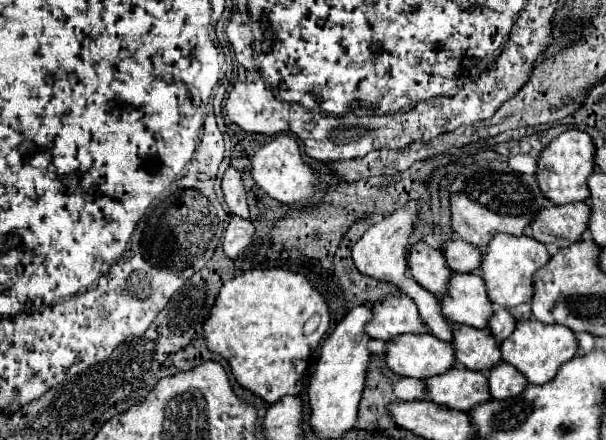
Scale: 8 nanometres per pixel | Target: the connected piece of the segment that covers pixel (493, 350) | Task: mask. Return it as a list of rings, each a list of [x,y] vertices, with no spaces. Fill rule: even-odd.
[[[451,323],[451,329],[457,365],[463,365],[473,371],[491,371],[503,361],[501,343],[493,337],[491,331],[471,329],[467,325],[455,323]]]

